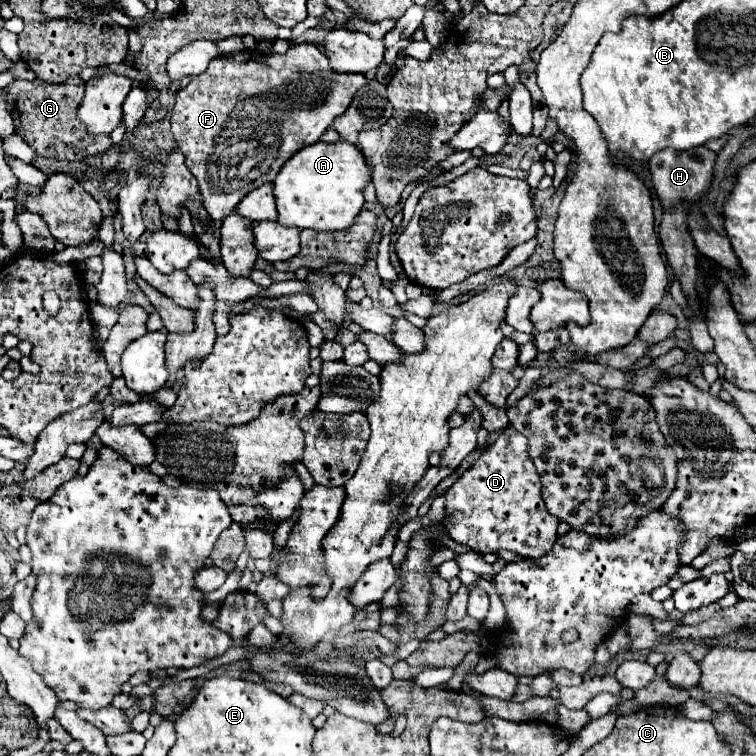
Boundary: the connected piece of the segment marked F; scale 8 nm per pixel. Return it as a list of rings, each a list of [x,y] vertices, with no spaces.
[[[313,44],[291,46],[285,54],[237,52],[217,56],[203,74],[191,76],[189,84],[177,92],[177,102],[171,112],[171,134],[185,154],[185,166],[197,178],[203,208],[209,216],[213,220],[229,216],[247,192],[261,184],[271,184],[281,166],[297,150],[317,142],[333,120],[349,108],[353,96],[369,78],[371,74],[349,76],[333,72],[327,56]]]

